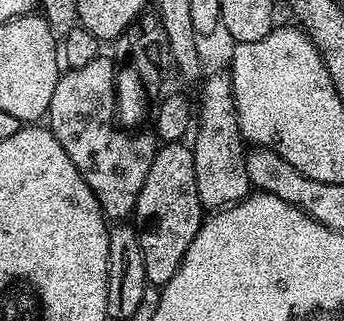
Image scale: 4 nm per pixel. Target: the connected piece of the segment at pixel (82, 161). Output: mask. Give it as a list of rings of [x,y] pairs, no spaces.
[[[96,57],[92,64],[75,70],[67,69],[59,77],[56,92],[52,92],[48,128],[56,140],[60,140],[64,152],[68,152],[72,164],[76,164],[88,188],[92,188],[107,219],[126,220],[133,215],[140,188],[144,188],[144,180],[148,180],[148,168],[152,168],[159,143],[153,133],[116,128],[116,66],[109,57],[106,58]]]

